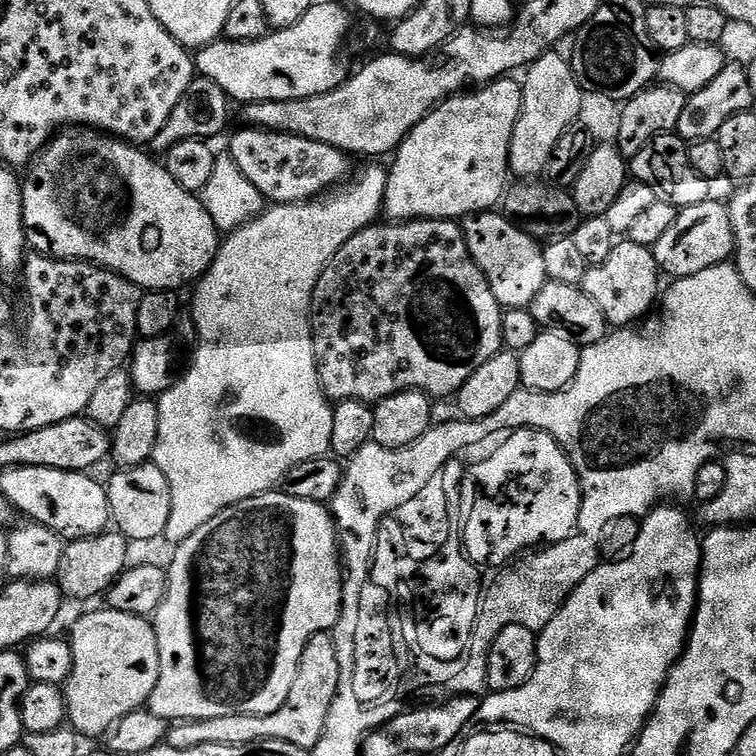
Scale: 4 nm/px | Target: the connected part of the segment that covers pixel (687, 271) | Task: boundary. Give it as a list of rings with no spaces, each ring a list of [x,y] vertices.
[[[710,198],[706,202],[698,202],[698,206],[679,209],[676,213],[674,226],[670,226],[668,233],[651,250],[661,273],[668,278],[702,274],[702,270],[710,270],[710,266],[729,263],[736,251],[736,239],[734,238],[734,226],[730,222],[727,203],[721,202],[719,204],[716,198]]]

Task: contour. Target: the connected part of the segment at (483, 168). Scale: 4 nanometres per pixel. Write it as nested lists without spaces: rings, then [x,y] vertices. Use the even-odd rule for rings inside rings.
[[[501,78],[479,90],[457,94],[438,105],[408,136],[399,141],[392,168],[387,169],[388,185],[383,215],[392,222],[405,220],[454,220],[495,209],[503,201],[510,180],[508,151],[514,122],[522,110],[521,81]]]

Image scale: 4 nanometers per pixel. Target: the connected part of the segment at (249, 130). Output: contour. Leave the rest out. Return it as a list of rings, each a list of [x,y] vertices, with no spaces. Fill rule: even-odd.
[[[244,126],[241,132],[233,134],[230,155],[238,170],[242,170],[242,174],[250,178],[265,201],[273,205],[303,204],[343,185],[350,176],[349,157],[334,146],[288,136],[284,132],[261,130],[255,126]]]

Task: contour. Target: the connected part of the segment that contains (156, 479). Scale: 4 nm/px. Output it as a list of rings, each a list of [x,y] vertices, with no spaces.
[[[151,462],[133,468],[121,468],[113,473],[113,476],[106,480],[111,523],[129,542],[159,541],[170,522],[172,505],[170,482],[166,482],[166,474],[162,474],[162,470],[158,470],[158,466]]]

